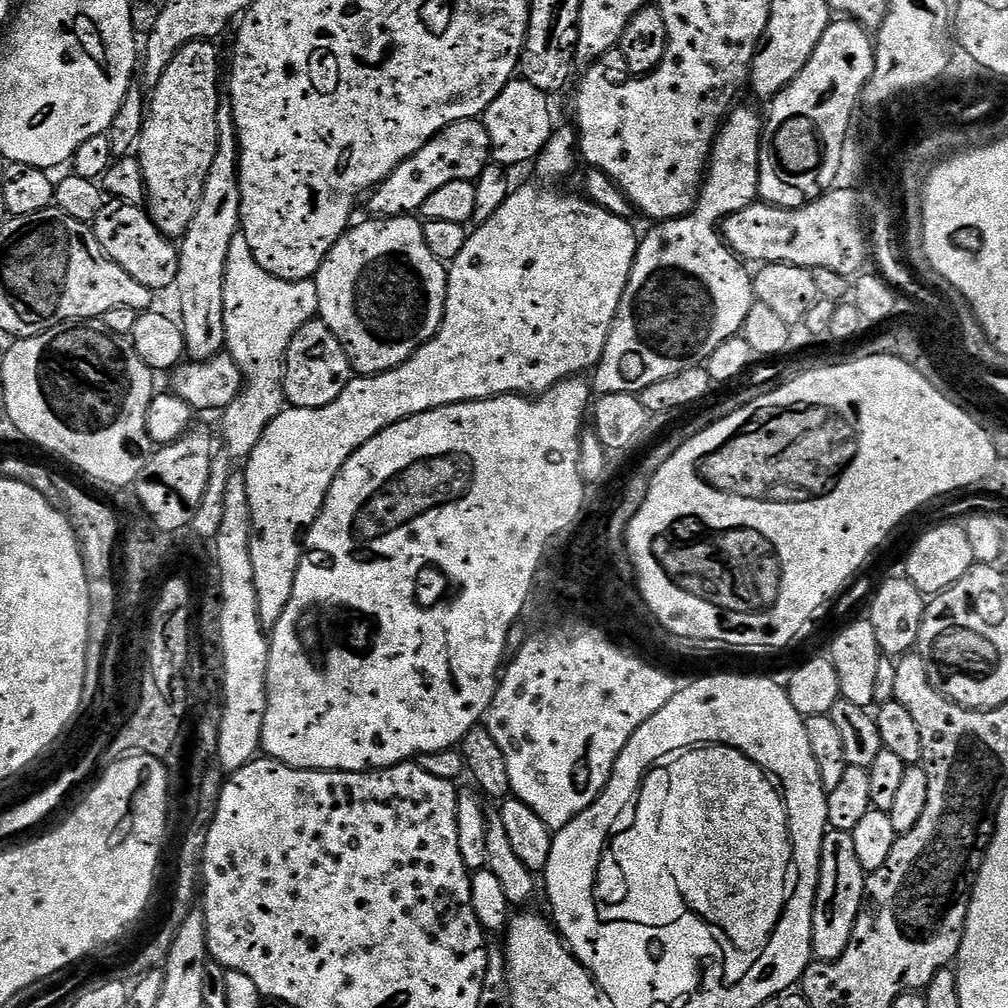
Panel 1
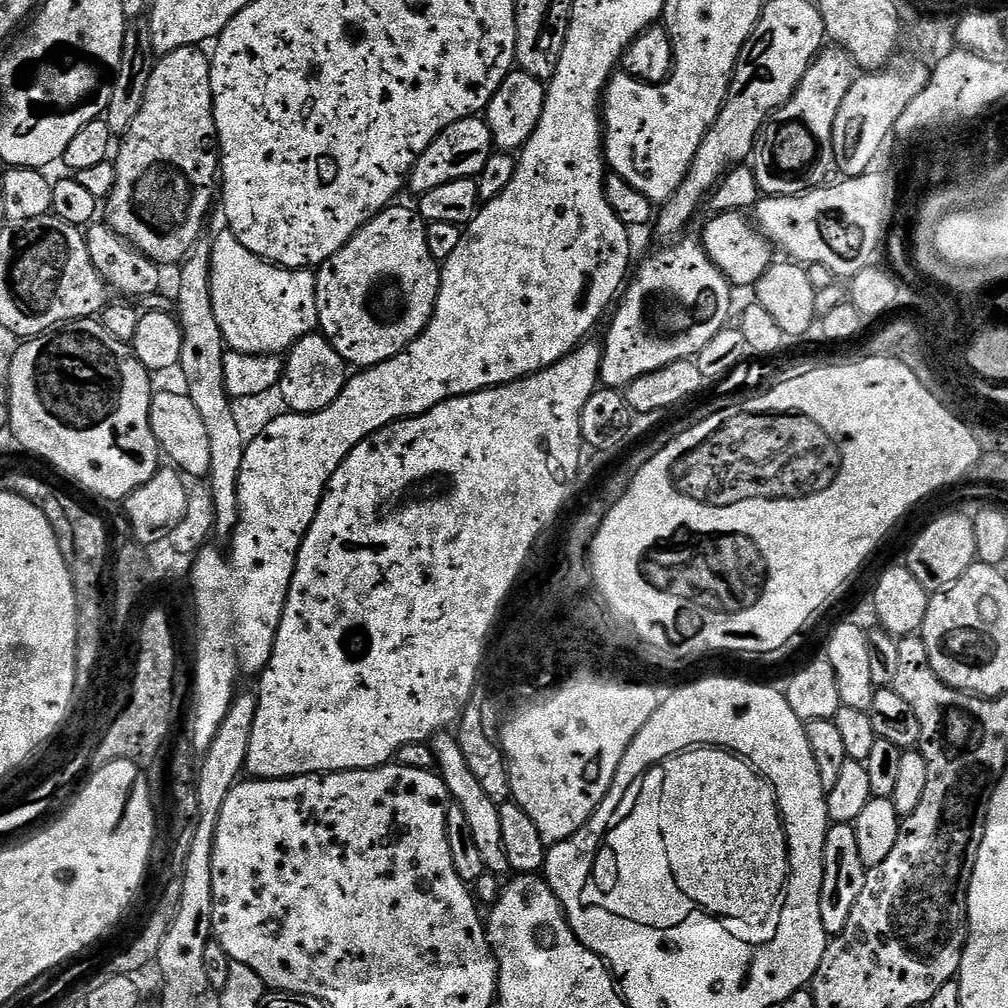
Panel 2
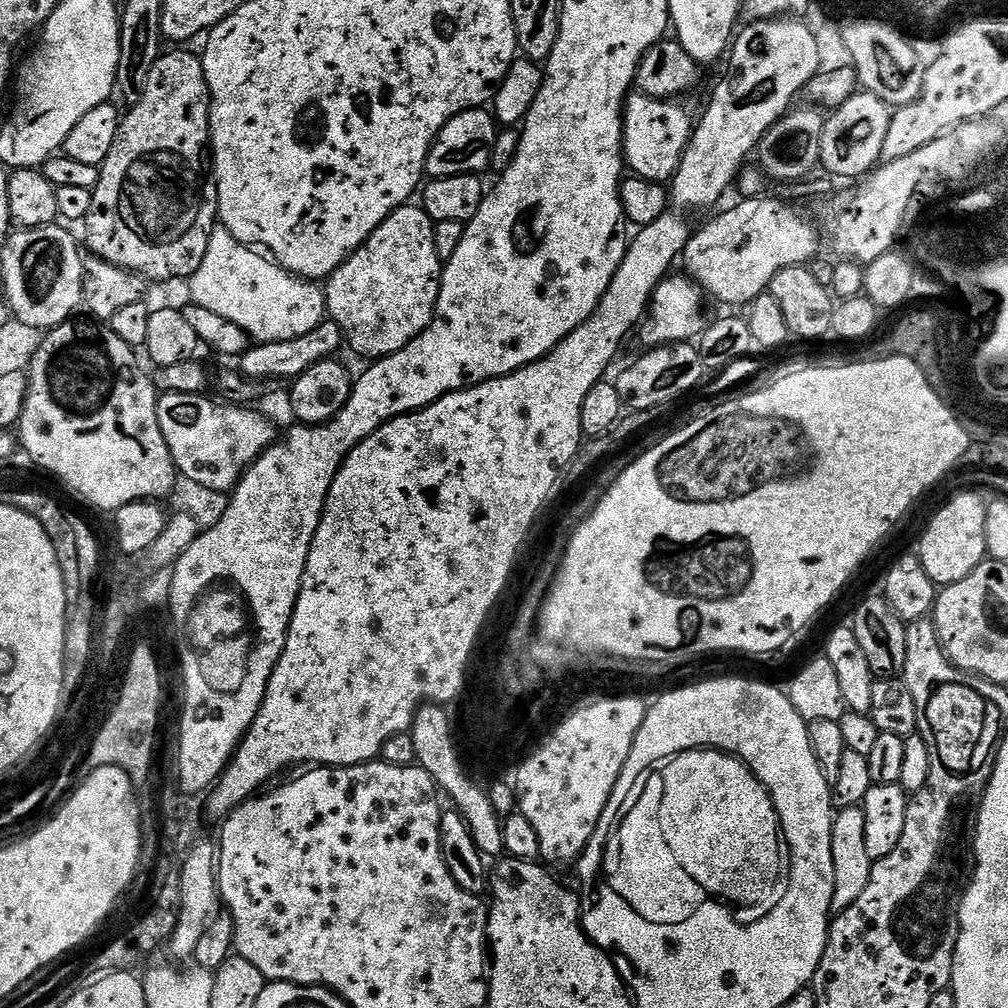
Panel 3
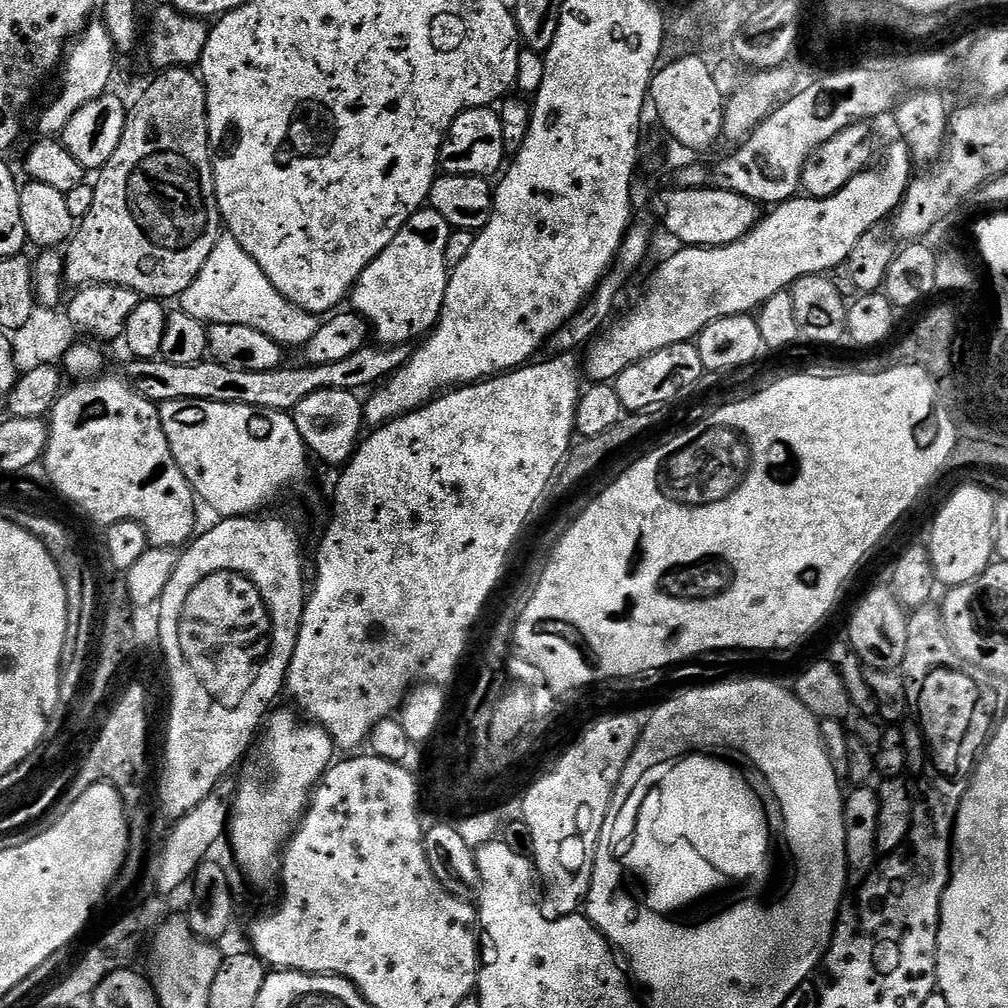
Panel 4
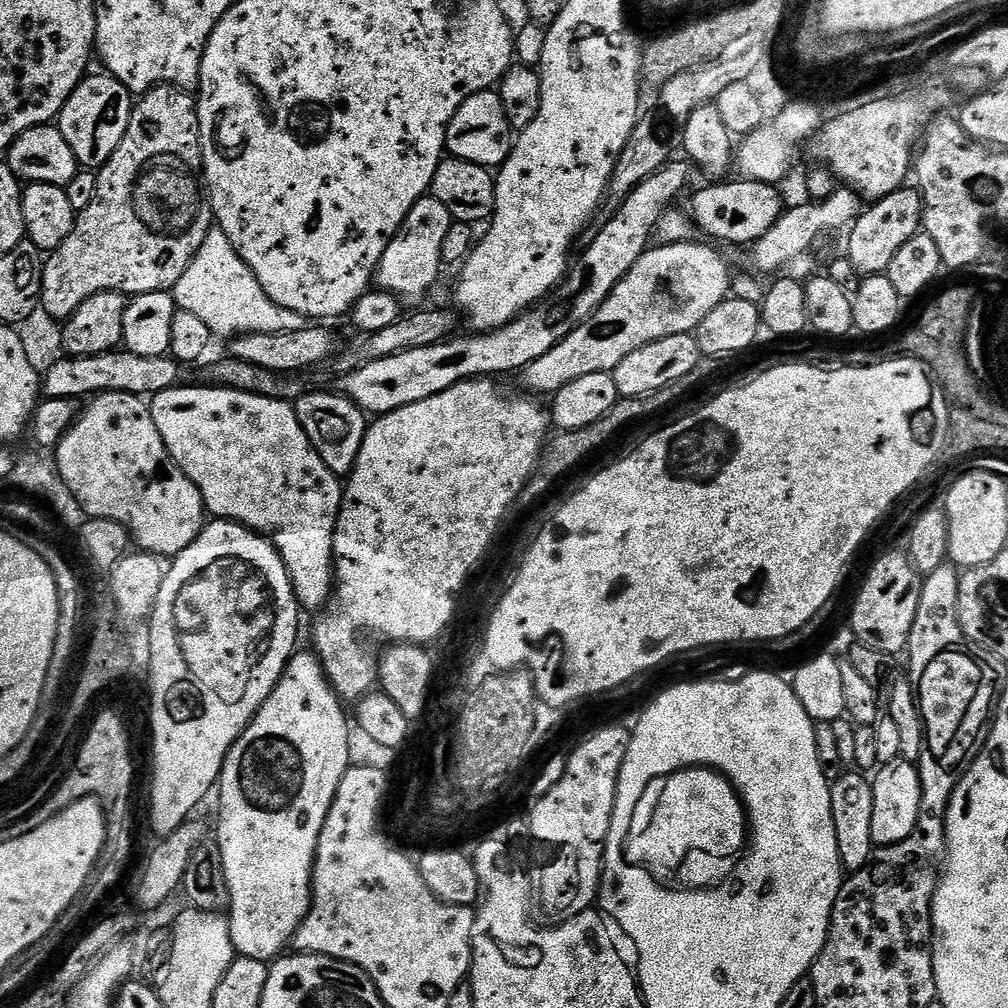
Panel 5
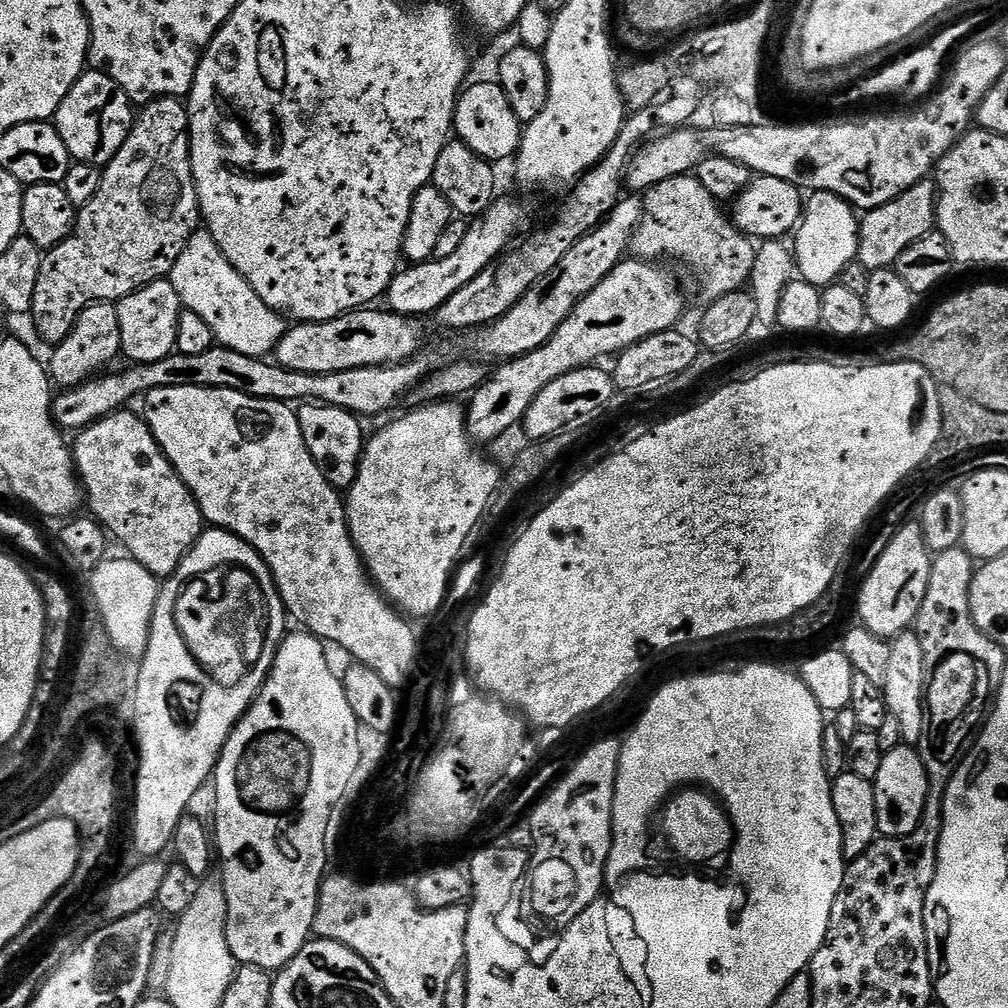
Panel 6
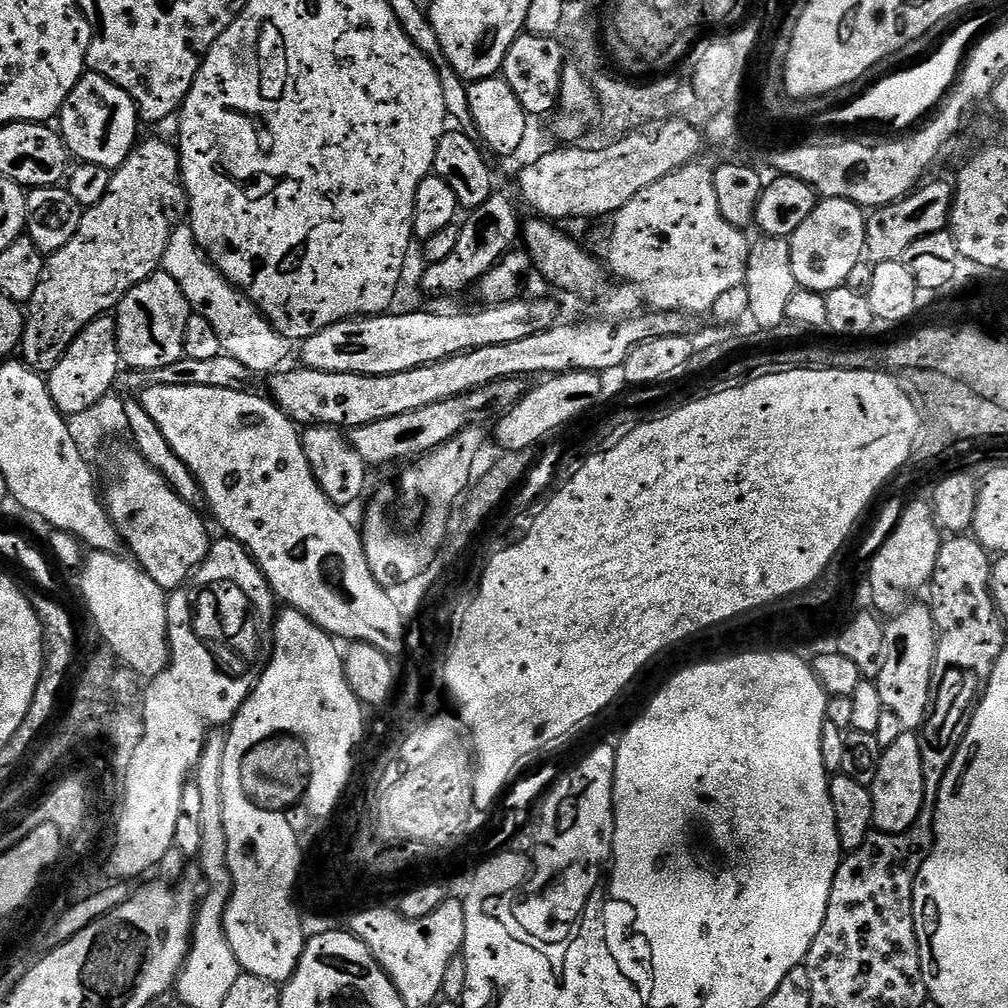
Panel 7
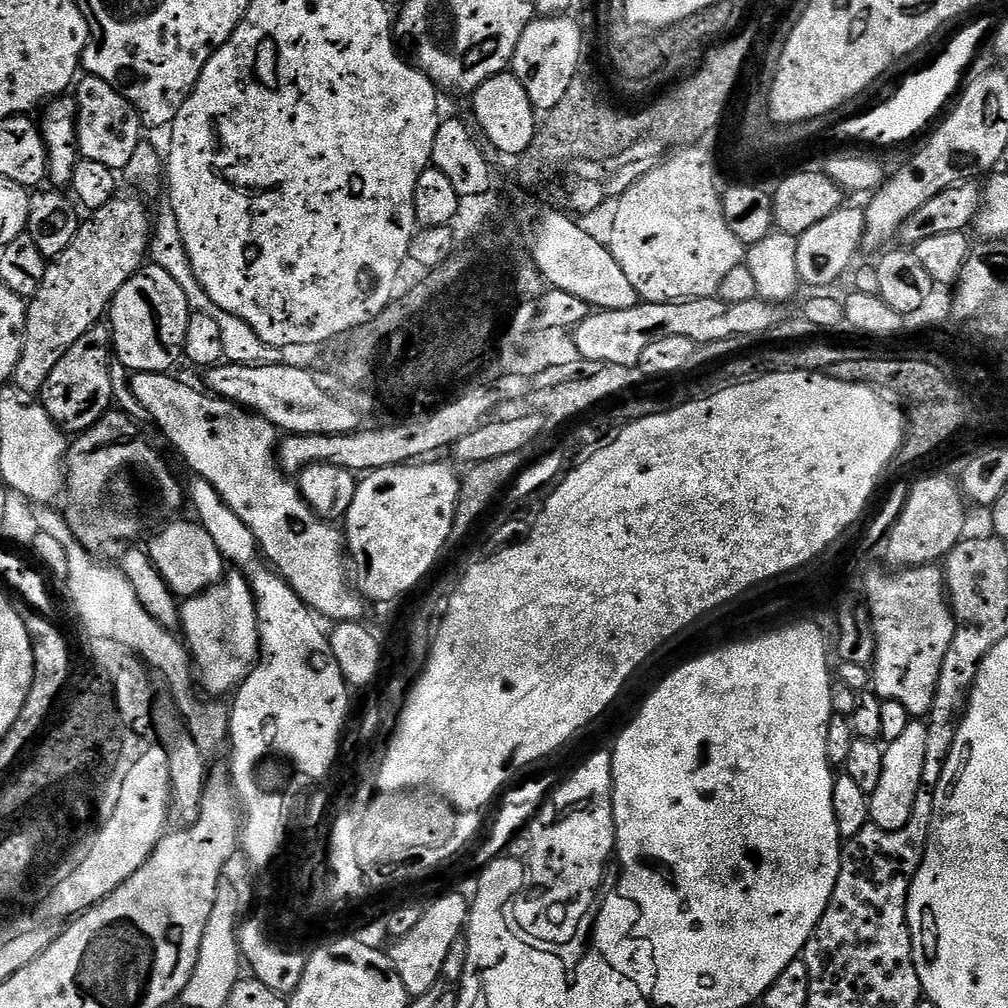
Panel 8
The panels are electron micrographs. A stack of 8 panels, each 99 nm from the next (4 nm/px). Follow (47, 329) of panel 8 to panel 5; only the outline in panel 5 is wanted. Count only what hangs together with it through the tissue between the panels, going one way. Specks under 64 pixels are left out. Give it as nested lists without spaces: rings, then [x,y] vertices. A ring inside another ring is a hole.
[[[158,84],[135,101],[130,126],[126,126],[126,134],[118,150],[114,150],[114,154],[105,162],[104,167],[99,169],[96,177],[98,190],[94,202],[90,202],[90,206],[86,206],[86,210],[77,215],[76,224],[72,227],[72,232],[66,238],[66,242],[62,242],[62,246],[55,248],[44,260],[39,307],[44,309],[46,314],[50,314],[53,319],[59,322],[68,321],[74,314],[74,310],[78,310],[78,306],[86,302],[86,298],[99,292],[118,292],[128,298],[141,296],[147,292],[166,292],[175,289],[178,278],[186,274],[186,266],[190,266],[194,254],[198,254],[202,242],[206,242],[206,234],[214,227],[212,206],[200,181],[204,171],[204,159],[200,149],[200,119],[196,113],[197,103],[197,97],[191,91],[176,88],[173,84]]]

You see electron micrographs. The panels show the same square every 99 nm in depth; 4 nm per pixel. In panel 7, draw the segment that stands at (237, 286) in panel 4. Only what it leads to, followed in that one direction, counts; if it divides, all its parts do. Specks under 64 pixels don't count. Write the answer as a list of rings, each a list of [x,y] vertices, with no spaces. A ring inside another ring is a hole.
[[[187,222],[177,223],[170,234],[162,270],[178,282],[178,290],[186,294],[189,309],[195,315],[206,318],[218,334],[220,351],[225,356],[242,362],[254,374],[260,372],[275,373],[289,363],[293,345],[274,330],[274,326],[257,310],[255,304],[223,276],[208,260],[208,255],[198,246],[194,230]]]

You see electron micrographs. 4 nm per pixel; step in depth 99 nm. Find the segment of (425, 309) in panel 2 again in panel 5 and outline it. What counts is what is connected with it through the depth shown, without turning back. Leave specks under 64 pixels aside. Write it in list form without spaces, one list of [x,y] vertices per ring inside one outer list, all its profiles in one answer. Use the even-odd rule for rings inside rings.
[[[431,194],[421,196],[410,214],[406,214],[395,238],[386,246],[386,254],[382,254],[380,265],[376,268],[375,283],[397,298],[426,295],[440,276],[440,268],[444,264],[442,242],[446,242],[446,234],[450,234],[452,223],[450,210],[446,210],[438,198]]]

